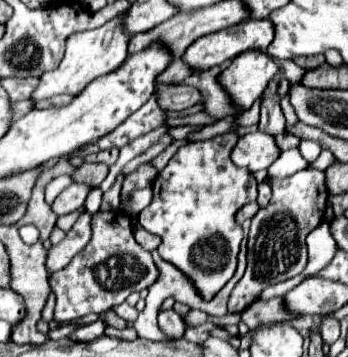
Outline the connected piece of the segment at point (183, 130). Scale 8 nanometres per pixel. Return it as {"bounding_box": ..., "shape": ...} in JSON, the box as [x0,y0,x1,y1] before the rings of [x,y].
{"bounding_box":[169,126,203,140],"shape":[[[175,126],[175,128],[169,130],[169,134],[171,134],[175,140],[185,140],[189,134],[193,134],[193,132],[201,130],[201,128],[203,128],[203,126]]]}

